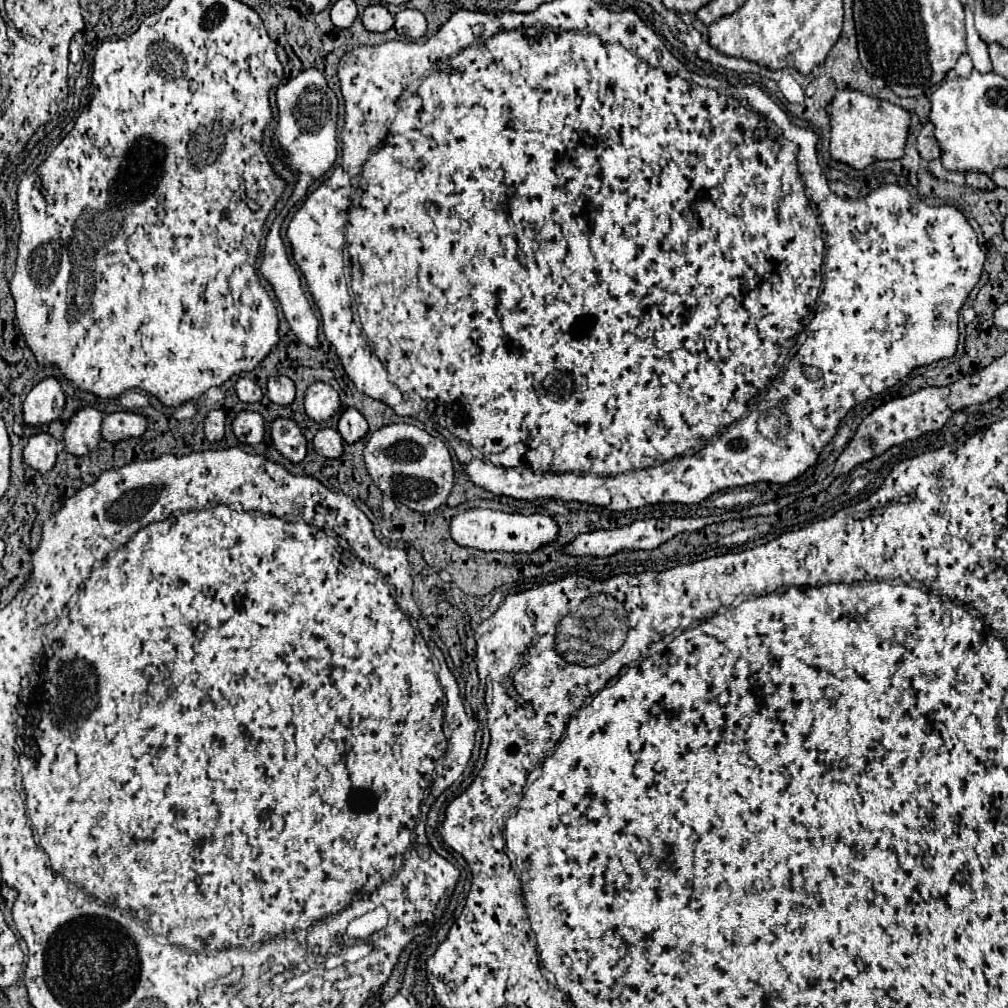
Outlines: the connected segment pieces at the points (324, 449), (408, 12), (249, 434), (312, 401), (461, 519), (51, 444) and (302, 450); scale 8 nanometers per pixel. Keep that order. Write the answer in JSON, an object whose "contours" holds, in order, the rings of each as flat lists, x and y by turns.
{"contours":[[[320,429,314,437,314,449,318,455,328,459,338,459,342,455,344,439,336,429]],[[404,9,396,15,394,29,398,35,408,39,420,39,426,33,426,19,416,9]],[[242,411,236,415,234,423,232,423,234,435,238,437,238,441,246,443,246,445,258,445,264,439,264,419,260,413,254,411]],[[314,383,306,391,304,409,310,419,322,423,340,411,340,397,330,385]],[[468,509,452,517,450,533,458,545,484,549,484,551,514,551,514,553,532,553,544,545,550,545,558,537,558,523,550,515,518,515,492,509]],[[38,433,30,437,24,449,26,465,36,469,38,473,48,473,56,463,56,455,58,455,58,445,54,437,48,433]],[[276,419,272,423,272,441,292,463,300,463,306,457,306,439,298,425,290,419]]]}

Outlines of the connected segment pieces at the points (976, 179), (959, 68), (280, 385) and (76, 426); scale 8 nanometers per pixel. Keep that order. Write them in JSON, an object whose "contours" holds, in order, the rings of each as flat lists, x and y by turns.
{"contours":[[[970,171,970,173,966,175,966,185,972,187,972,189,994,189,994,187,996,187,994,181,992,181,988,175,976,173,976,171]],[[962,55,962,57,958,59,956,67,954,67,954,73,956,73,958,77,968,77,972,69,974,69,974,67,972,67,972,59,970,59,968,55]],[[278,375,278,377,270,377,268,379,268,397,272,403,276,405,290,405,294,401,294,395,296,395,296,389,294,389,294,383,290,377,284,377,284,375]],[[84,407,76,415,72,415,64,431,66,451,80,457,86,455,90,449,94,449,100,441,100,425,102,413,92,407]]]}

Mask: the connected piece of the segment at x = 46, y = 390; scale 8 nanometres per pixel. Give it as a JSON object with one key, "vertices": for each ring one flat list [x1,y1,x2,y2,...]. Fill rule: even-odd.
{"vertices":[[56,379,40,381,24,399,24,423,40,427,56,421,64,409,64,393]]}

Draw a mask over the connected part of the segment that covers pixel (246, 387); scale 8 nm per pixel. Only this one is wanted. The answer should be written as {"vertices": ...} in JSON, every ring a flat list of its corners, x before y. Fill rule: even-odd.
{"vertices":[[240,379,236,383,236,393,238,393,240,401,244,401,244,403,256,403,256,401,260,401,264,397,262,389,250,379]]}

